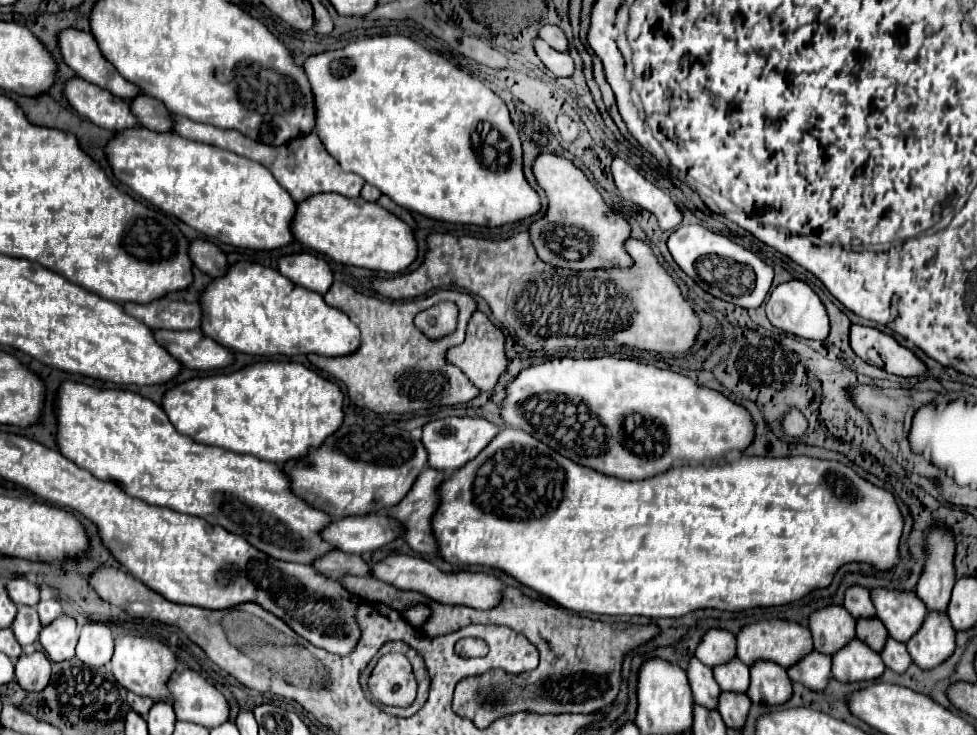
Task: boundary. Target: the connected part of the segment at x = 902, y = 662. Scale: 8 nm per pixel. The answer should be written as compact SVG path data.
M887 638L887 644L885 644L883 652L881 652L881 658L883 658L885 666L891 668L897 674L905 674L907 668L911 666L911 656L909 656L905 644L901 644L901 642L893 640L893 638Z

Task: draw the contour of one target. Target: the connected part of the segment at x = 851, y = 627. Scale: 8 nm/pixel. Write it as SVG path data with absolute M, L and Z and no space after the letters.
M827 606L811 614L809 630L813 634L815 650L833 656L855 638L855 620L845 608Z

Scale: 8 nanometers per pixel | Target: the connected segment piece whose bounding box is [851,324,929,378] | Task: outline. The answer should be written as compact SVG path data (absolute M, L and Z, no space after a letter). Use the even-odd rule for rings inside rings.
M851 326L851 348L865 362L897 376L927 378L929 368L909 348L901 346L891 334L869 326Z

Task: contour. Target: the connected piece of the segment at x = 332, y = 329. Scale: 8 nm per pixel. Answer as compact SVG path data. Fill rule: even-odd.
M237 262L229 266L229 272L223 278L215 278L205 290L201 306L205 310L201 332L235 352L253 356L321 354L335 358L349 356L361 346L361 332L345 312L325 304L321 294L297 286L277 270L261 264Z

